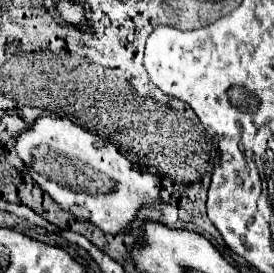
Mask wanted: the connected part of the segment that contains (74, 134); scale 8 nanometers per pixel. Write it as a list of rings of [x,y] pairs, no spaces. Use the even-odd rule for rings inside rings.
[[[41,116],[37,122],[17,136],[17,154],[23,158],[25,166],[29,168],[31,178],[41,186],[43,192],[47,192],[53,200],[61,204],[61,208],[71,210],[73,206],[81,206],[89,214],[89,222],[93,222],[97,228],[109,234],[129,232],[131,222],[137,218],[139,210],[143,206],[147,208],[159,208],[161,206],[161,178],[151,172],[143,172],[137,164],[127,160],[111,142],[83,130],[81,126],[73,124],[69,118],[53,118],[53,116]]]

